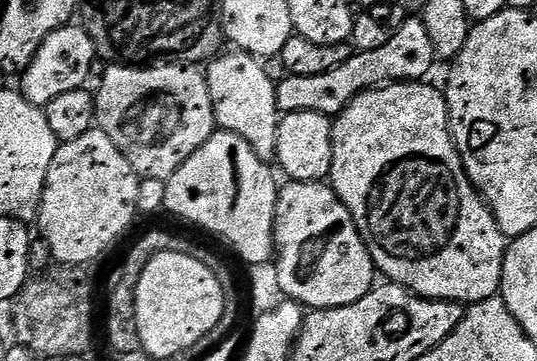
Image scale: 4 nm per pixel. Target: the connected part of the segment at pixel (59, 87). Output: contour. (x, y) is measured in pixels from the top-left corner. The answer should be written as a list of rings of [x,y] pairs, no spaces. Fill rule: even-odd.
[[[83,25],[62,26],[46,38],[34,60],[23,70],[19,89],[24,99],[41,108],[48,106],[50,100],[63,96],[65,92],[74,92],[85,85],[92,74],[92,65],[98,62],[96,46]]]

